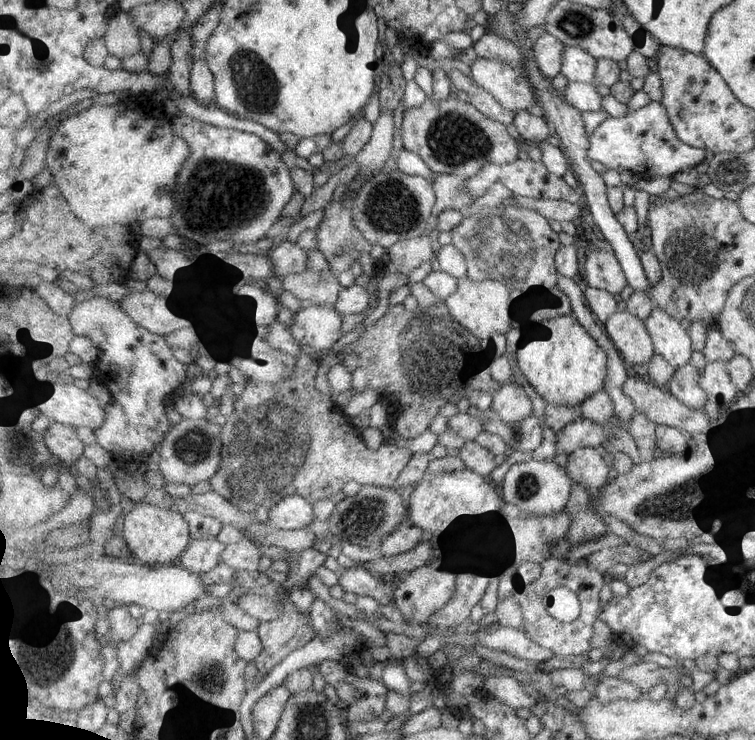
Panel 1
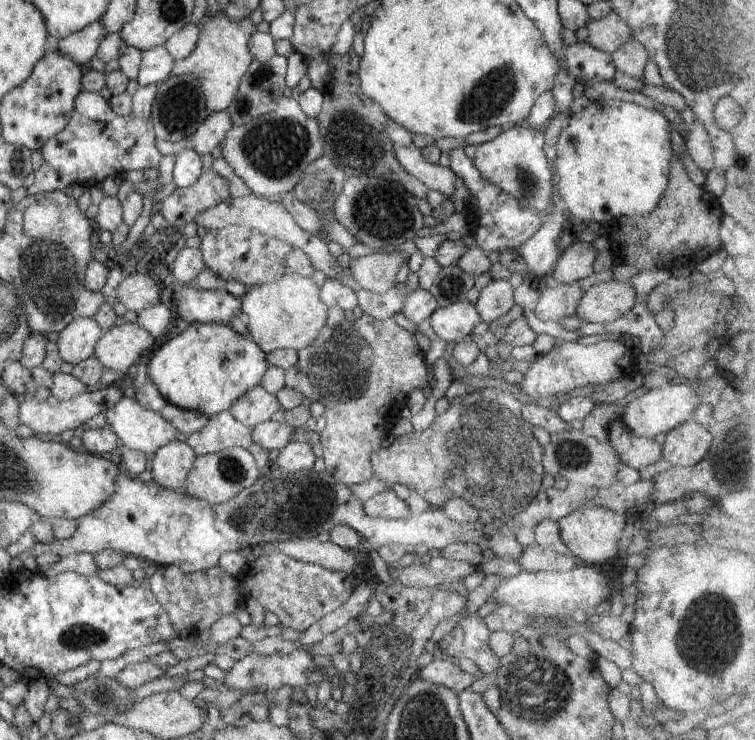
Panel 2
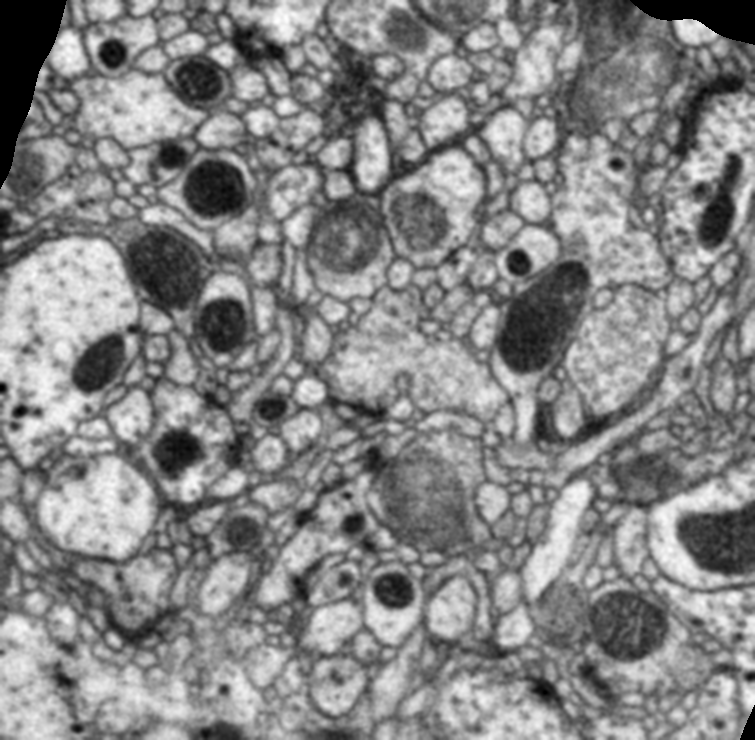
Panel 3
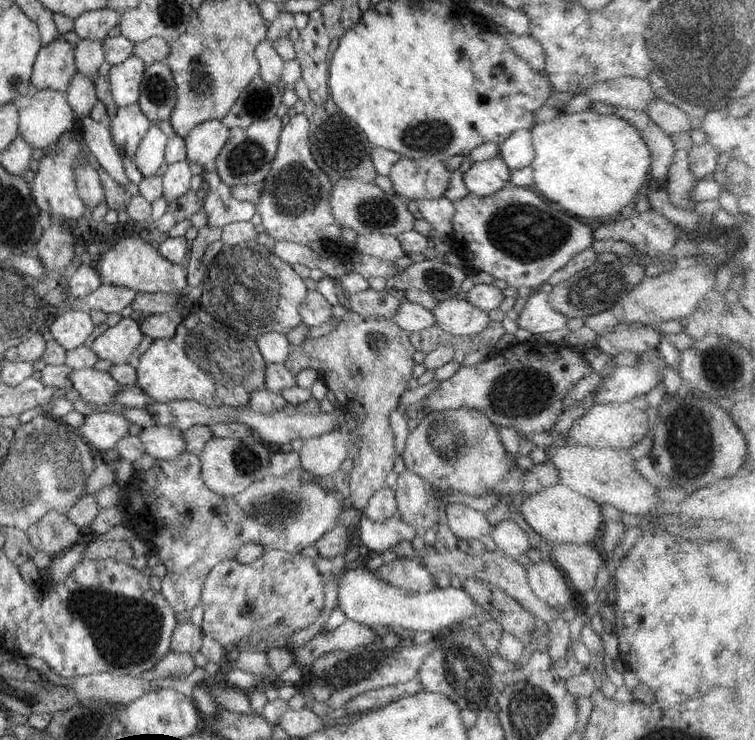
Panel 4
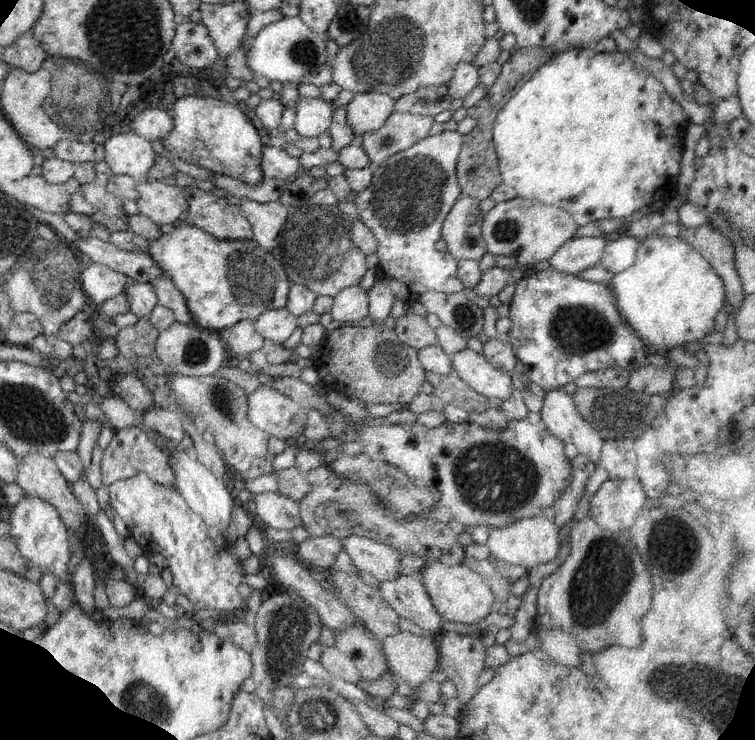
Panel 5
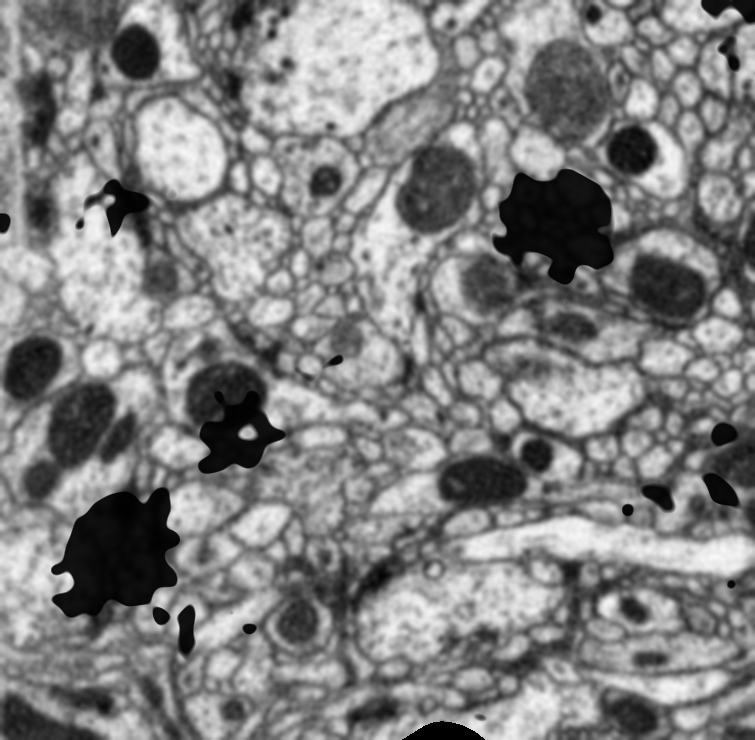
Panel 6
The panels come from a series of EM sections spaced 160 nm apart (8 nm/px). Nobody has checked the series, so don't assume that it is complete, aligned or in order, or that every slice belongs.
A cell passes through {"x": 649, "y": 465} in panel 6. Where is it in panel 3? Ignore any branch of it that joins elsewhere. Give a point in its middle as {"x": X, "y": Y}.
{"x": 543, "y": 136}

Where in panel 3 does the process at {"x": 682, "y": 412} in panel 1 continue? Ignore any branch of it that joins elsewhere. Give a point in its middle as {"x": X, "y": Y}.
{"x": 536, "y": 71}

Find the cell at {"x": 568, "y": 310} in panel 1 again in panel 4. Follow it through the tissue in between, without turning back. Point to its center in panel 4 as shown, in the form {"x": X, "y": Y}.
{"x": 133, "y": 264}

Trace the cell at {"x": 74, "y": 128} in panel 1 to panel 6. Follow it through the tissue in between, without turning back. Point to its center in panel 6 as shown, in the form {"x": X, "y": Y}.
{"x": 181, "y": 155}

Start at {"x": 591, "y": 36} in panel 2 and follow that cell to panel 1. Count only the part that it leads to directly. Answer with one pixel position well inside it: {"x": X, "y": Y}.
{"x": 162, "y": 17}

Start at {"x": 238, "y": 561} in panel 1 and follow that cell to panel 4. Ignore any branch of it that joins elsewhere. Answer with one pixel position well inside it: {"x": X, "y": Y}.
{"x": 458, "y": 449}

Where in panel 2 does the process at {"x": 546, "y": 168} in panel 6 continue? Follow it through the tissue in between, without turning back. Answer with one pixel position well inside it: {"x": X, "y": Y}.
{"x": 207, "y": 137}

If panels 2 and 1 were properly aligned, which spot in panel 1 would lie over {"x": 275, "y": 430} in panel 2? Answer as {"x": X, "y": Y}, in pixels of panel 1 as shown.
{"x": 494, "y": 427}

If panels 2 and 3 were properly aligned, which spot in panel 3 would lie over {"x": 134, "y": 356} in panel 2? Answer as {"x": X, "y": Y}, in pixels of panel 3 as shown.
{"x": 447, "y": 137}

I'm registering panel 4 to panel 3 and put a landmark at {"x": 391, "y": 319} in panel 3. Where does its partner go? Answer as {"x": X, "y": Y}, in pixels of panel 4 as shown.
{"x": 321, "y": 357}

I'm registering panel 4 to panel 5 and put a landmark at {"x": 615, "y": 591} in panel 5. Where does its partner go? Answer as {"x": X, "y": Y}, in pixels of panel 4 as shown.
{"x": 707, "y": 434}

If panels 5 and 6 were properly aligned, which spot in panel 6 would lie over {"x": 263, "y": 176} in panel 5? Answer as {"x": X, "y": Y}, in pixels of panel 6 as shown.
{"x": 582, "y": 272}

